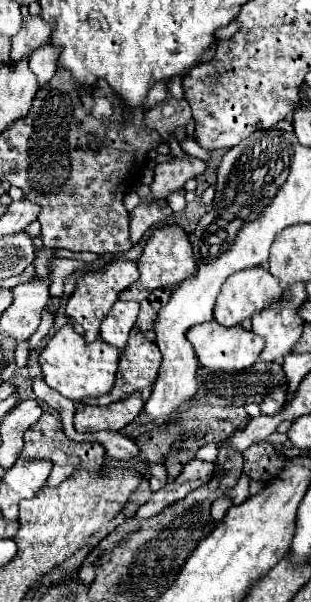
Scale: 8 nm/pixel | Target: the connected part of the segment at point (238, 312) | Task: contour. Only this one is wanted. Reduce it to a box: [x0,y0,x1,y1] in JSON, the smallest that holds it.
[214,267,282,327]

